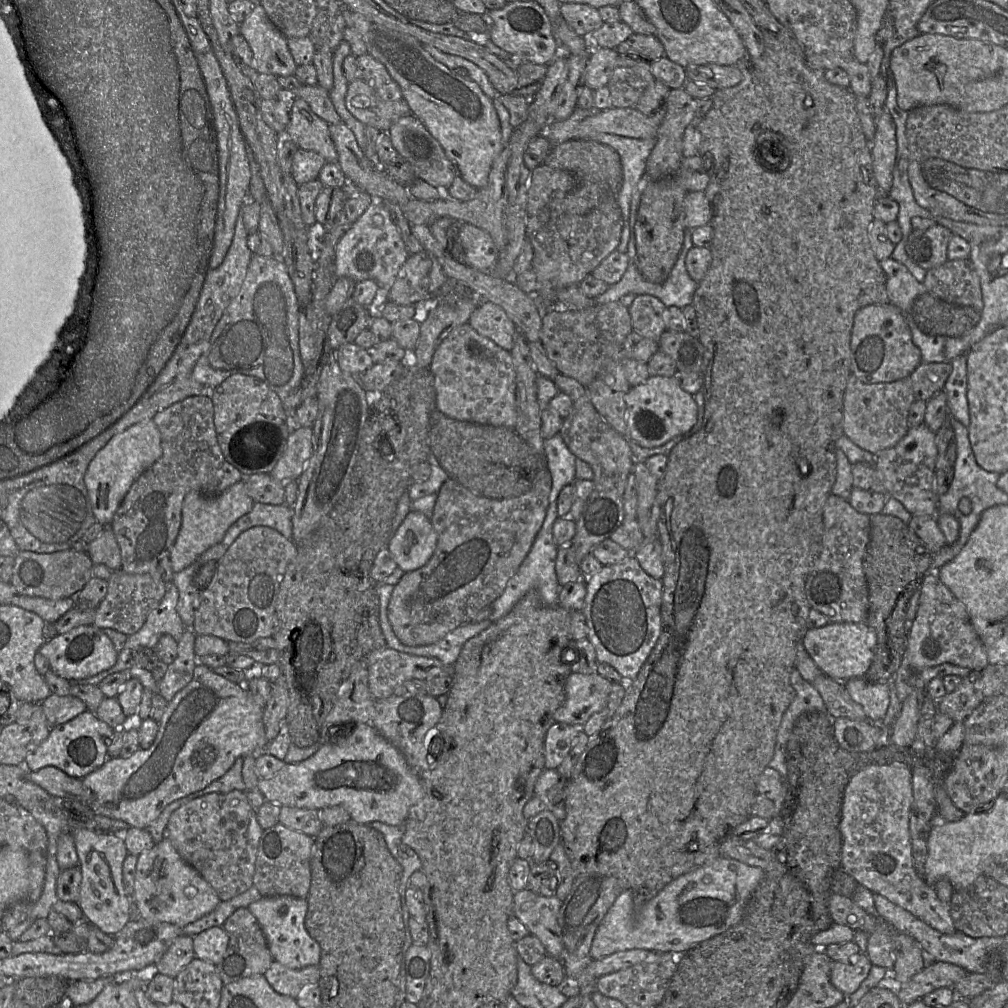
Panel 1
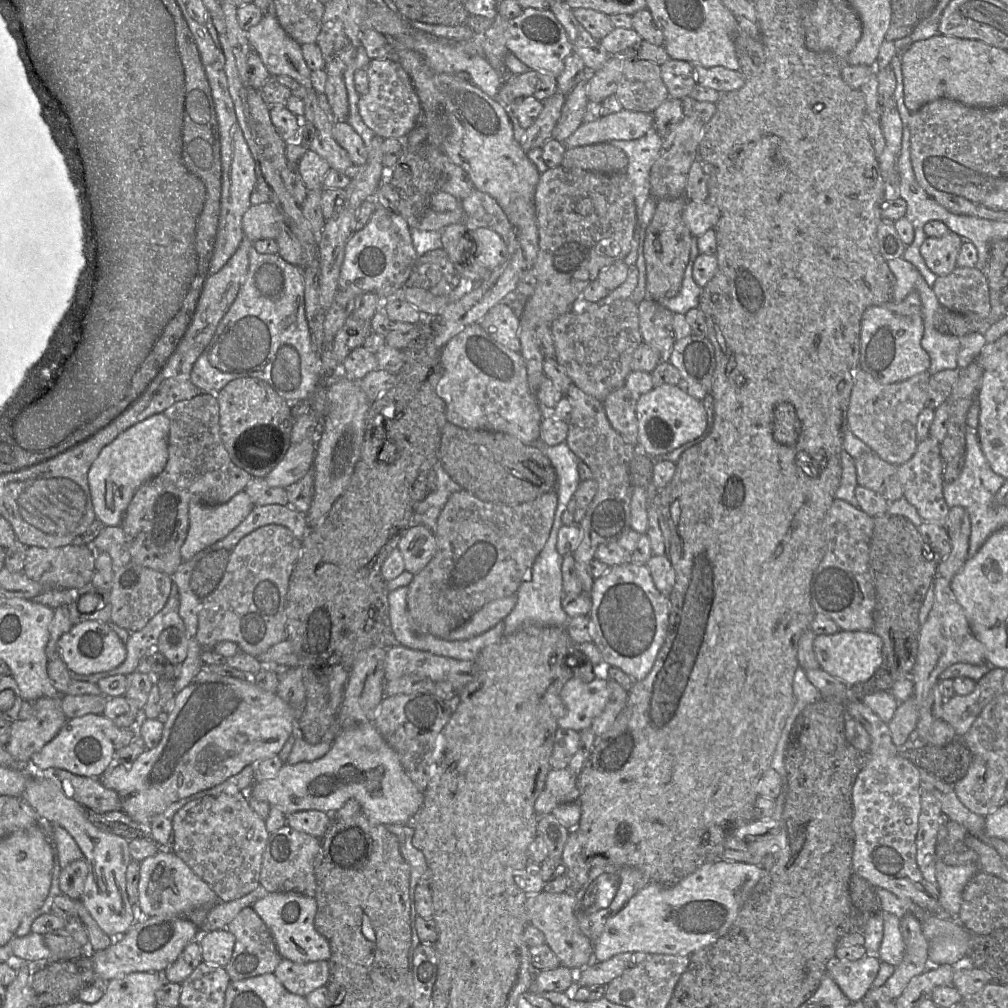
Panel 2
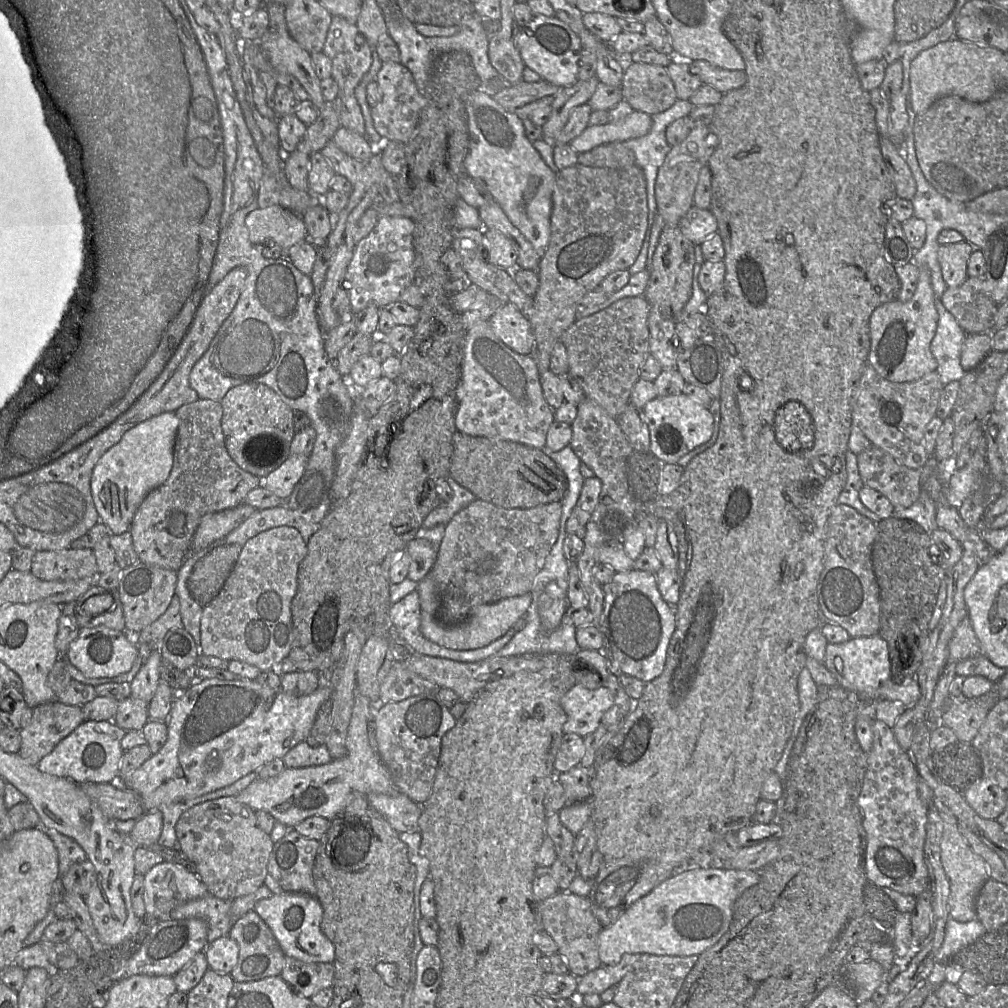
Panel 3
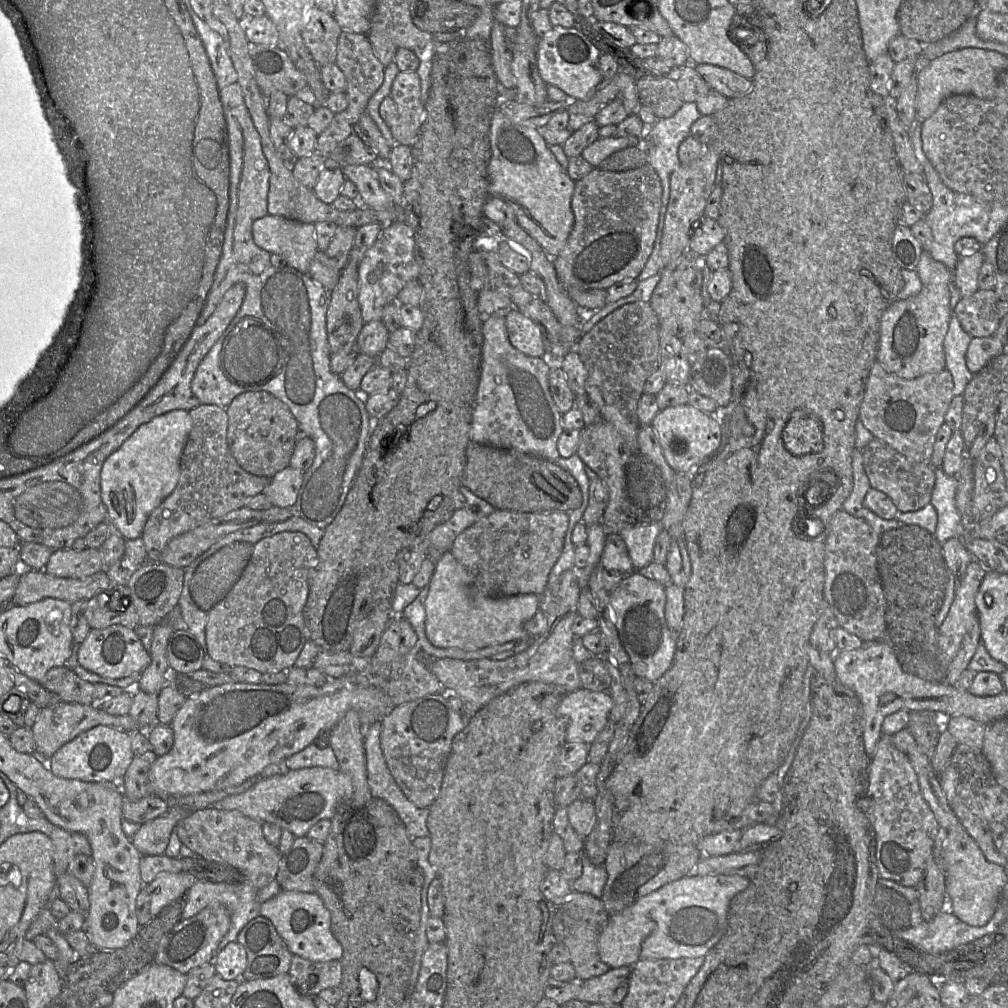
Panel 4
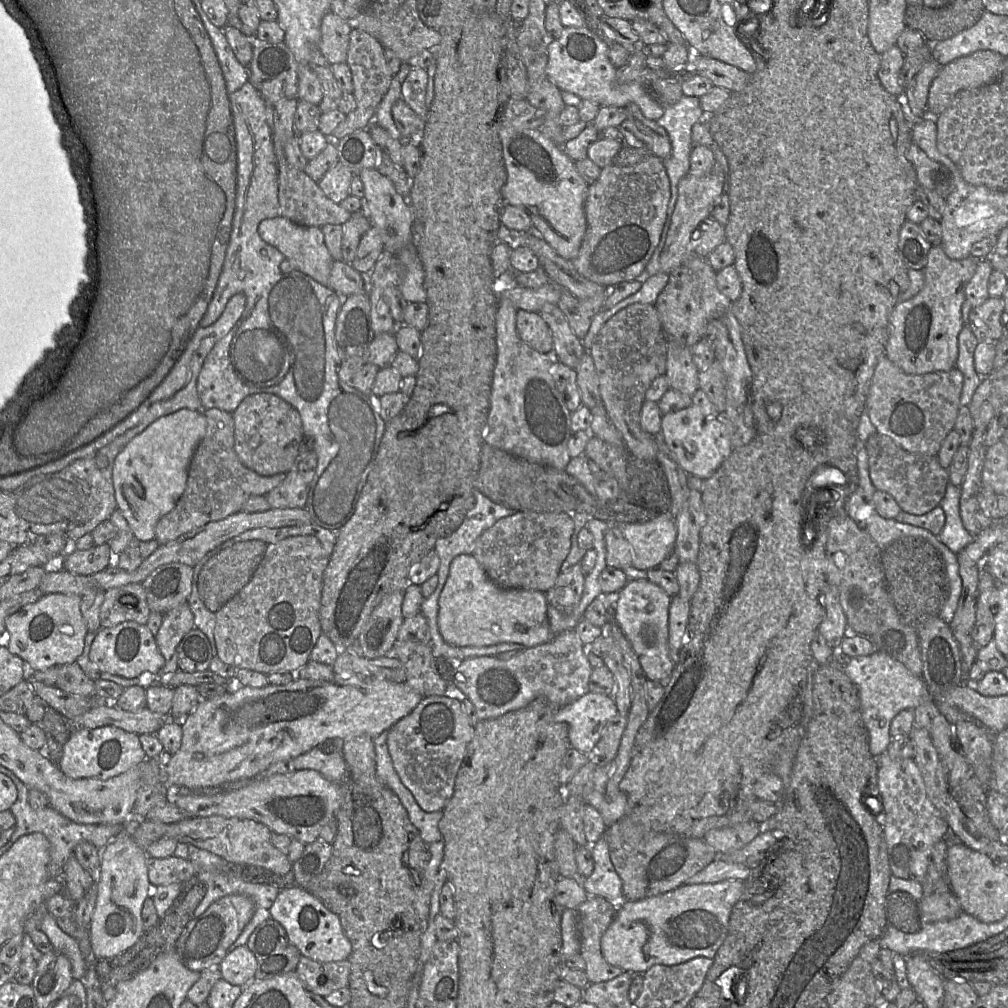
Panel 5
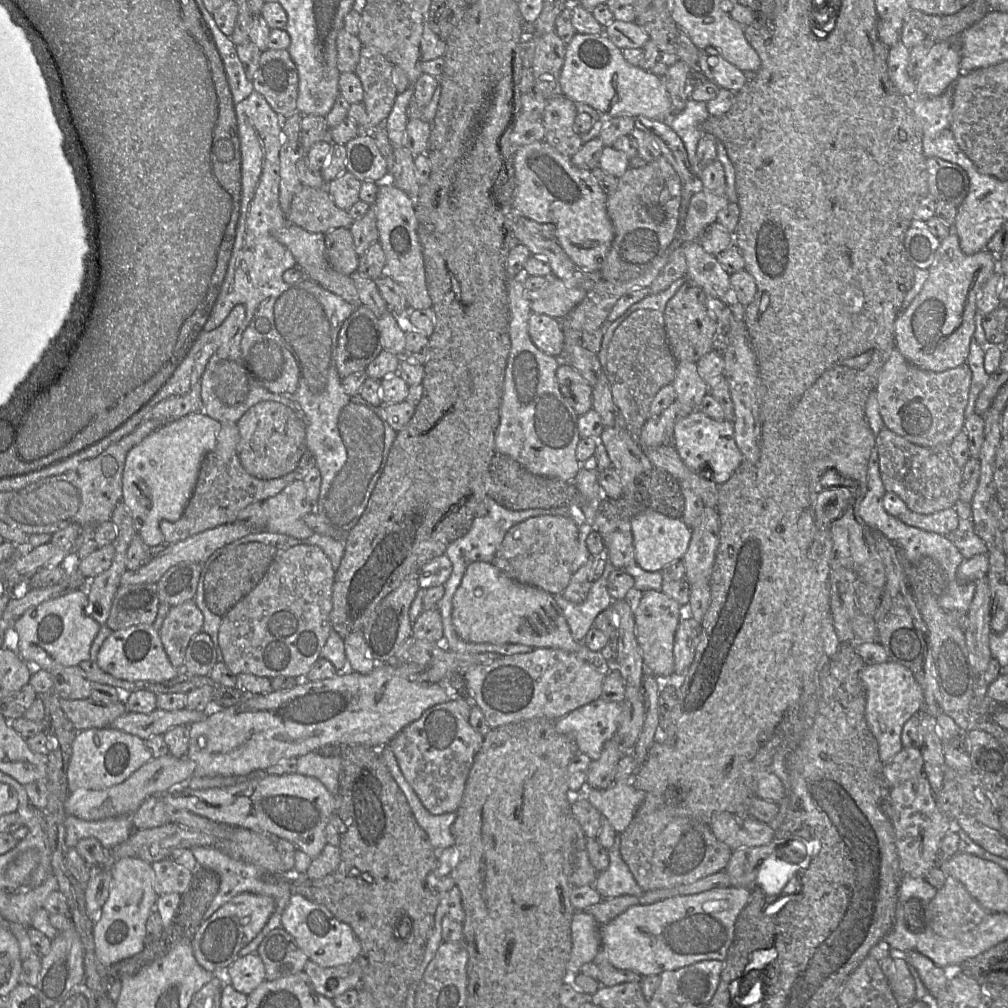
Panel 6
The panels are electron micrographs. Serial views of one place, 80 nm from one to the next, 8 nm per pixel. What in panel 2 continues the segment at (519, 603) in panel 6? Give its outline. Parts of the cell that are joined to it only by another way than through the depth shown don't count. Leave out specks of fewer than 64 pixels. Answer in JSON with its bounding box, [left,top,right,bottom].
[445,595,517,641]

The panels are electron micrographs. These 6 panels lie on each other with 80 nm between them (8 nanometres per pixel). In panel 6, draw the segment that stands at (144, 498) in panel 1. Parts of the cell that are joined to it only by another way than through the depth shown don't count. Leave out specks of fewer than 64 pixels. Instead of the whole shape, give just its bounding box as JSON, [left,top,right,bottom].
[160,423,300,544]

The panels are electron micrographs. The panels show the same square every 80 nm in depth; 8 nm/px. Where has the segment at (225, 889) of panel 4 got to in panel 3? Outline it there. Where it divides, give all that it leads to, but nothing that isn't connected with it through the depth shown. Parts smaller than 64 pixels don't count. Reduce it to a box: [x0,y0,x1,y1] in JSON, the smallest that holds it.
[170,893,235,943]

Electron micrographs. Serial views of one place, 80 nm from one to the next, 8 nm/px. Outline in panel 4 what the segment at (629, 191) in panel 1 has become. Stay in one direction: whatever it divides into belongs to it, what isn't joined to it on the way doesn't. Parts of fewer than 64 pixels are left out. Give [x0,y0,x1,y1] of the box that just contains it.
[637,102,701,235]

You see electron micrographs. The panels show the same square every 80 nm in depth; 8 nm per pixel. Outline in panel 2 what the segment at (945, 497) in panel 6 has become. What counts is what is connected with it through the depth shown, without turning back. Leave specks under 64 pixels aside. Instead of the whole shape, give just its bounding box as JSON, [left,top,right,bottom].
[855,452,903,503]

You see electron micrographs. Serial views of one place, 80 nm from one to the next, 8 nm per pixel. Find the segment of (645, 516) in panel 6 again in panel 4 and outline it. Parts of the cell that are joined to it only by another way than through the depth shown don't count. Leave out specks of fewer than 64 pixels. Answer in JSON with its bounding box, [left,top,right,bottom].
[619,523,664,569]

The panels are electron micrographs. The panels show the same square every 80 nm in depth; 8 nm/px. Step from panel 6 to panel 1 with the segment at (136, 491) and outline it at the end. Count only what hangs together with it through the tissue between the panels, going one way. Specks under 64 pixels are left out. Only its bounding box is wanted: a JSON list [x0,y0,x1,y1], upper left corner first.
[84,419,162,526]

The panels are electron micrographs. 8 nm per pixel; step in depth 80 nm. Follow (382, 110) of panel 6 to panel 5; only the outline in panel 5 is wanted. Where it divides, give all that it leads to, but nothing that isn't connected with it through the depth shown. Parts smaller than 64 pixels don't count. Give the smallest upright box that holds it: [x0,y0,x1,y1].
[329,29,393,142]

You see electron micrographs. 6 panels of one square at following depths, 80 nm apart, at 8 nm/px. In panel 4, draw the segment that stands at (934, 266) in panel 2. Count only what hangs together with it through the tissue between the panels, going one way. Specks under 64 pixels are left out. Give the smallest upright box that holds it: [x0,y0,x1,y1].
[951,251,985,306]

